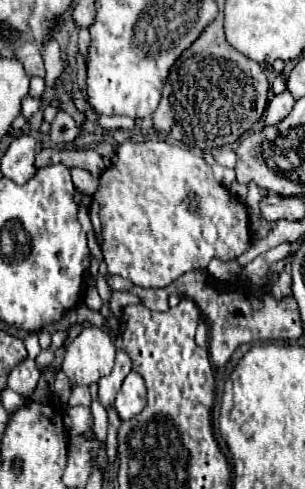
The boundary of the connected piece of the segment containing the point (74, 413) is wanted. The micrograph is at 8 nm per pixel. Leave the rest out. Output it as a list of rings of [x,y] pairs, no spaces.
[[[73,406],[65,410],[65,428],[69,430],[71,436],[79,436],[89,428],[91,422],[91,412],[85,406]]]

